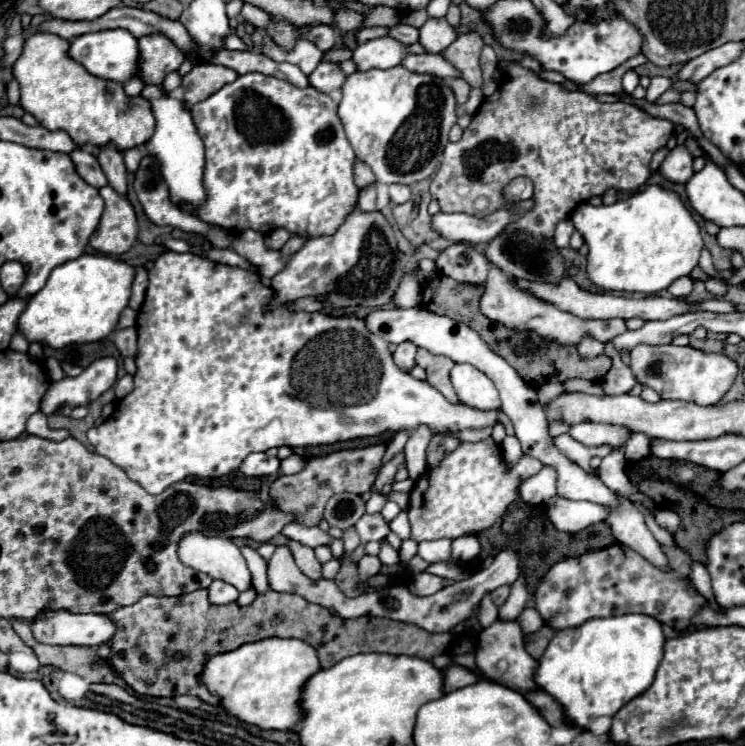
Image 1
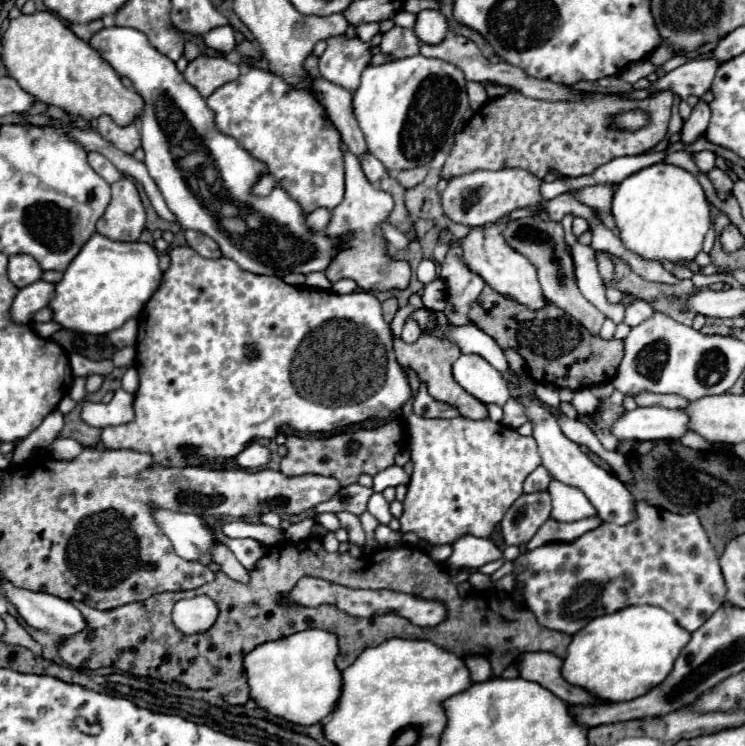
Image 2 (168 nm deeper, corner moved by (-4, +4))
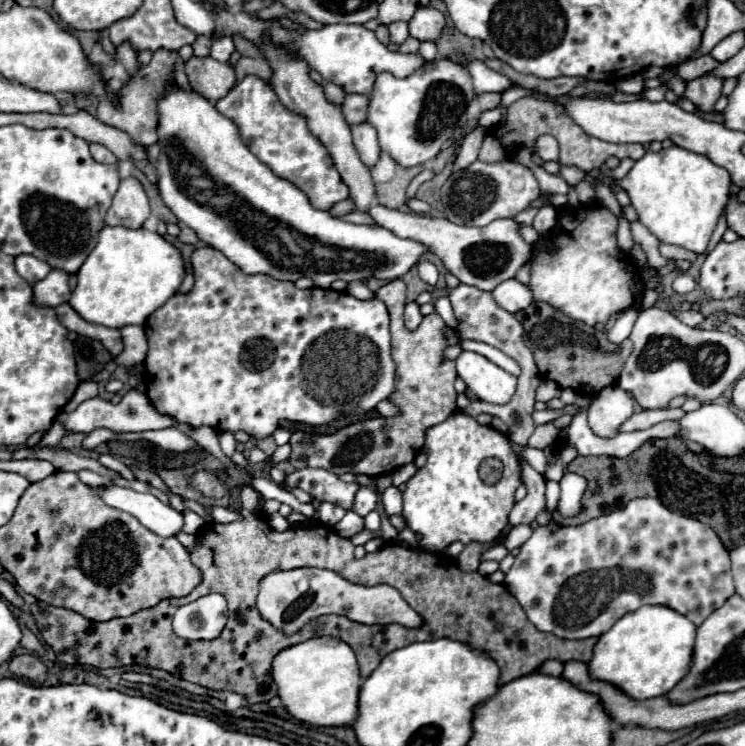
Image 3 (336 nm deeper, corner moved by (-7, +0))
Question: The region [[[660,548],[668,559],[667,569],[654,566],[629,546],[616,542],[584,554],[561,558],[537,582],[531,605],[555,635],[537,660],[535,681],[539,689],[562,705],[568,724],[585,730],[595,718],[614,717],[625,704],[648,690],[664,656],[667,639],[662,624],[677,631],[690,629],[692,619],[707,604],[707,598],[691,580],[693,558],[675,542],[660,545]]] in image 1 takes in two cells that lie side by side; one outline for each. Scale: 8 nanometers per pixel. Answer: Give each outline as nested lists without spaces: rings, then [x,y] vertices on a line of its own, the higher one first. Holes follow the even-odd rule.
[[[617,542],[561,558],[537,582],[531,605],[553,631],[577,628],[592,618],[623,614],[647,614],[674,630],[690,629],[692,619],[708,602],[691,580],[693,558],[675,542],[660,548],[668,559],[667,569],[654,566],[629,546]]]
[[[647,614],[592,618],[577,628],[555,631],[543,656],[537,660],[536,685],[562,705],[568,724],[585,730],[595,718],[614,717],[620,708],[653,684],[667,640],[662,631],[662,622]]]

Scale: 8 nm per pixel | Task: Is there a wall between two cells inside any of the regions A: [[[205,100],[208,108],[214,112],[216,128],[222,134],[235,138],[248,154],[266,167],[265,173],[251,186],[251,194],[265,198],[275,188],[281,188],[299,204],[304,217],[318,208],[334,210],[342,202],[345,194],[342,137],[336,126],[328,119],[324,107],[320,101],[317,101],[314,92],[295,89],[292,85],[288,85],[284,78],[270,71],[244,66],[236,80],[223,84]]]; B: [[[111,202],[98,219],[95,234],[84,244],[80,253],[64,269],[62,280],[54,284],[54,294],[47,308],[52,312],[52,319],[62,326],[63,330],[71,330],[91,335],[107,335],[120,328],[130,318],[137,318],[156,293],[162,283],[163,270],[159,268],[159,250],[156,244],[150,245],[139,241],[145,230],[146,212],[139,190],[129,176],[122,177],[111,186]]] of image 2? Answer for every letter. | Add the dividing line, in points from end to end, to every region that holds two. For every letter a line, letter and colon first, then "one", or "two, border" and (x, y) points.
A: one
B: two, border (95, 232), (97, 231), (106, 237), (118, 241), (138, 241)

